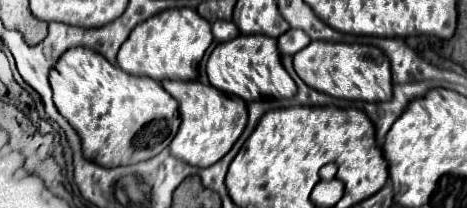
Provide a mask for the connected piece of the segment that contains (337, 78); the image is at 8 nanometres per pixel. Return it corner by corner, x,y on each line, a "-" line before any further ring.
311,41
305,49
301,49
295,59
295,73
315,91
323,91
327,95
349,99
349,101
389,101
393,91
393,79
389,69
389,59
385,53
373,45
361,43
331,43
331,41

